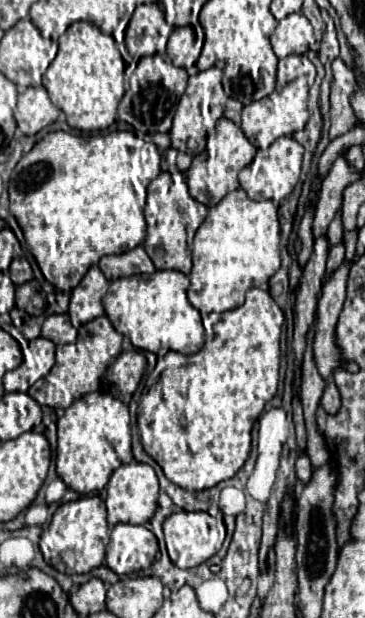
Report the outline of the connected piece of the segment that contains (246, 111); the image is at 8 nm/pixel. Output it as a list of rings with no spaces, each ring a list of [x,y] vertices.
[[[287,56],[279,60],[279,68],[277,68],[277,88],[273,90],[273,94],[265,96],[259,102],[251,102],[249,106],[243,108],[243,122],[241,122],[241,130],[245,132],[247,140],[259,148],[259,150],[267,150],[277,138],[281,136],[291,136],[293,132],[301,130],[309,118],[307,112],[307,90],[313,85],[316,78],[316,68],[311,64],[311,60],[307,56]]]

